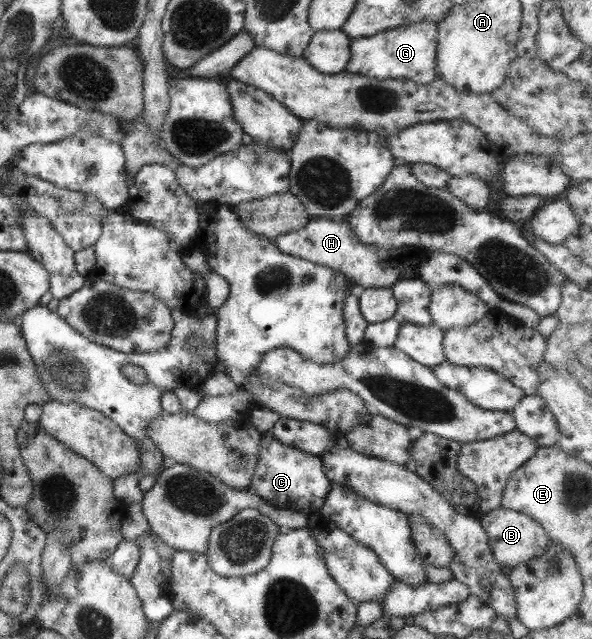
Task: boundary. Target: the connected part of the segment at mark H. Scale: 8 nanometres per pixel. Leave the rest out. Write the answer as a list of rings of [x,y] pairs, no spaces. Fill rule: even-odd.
[[[325,218],[311,219],[307,227],[282,234],[271,239],[271,242],[285,254],[307,259],[309,262],[340,272],[345,278],[350,278],[360,290],[390,289],[396,281],[417,279],[418,268],[421,261],[426,258],[426,251],[420,245],[403,245],[378,250],[371,244],[359,242],[347,222],[337,223]]]

